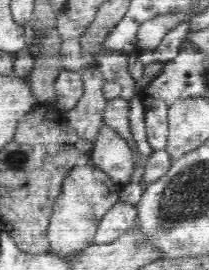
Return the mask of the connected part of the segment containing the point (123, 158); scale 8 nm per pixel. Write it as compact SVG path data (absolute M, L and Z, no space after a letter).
M103 124L89 155L92 164L104 170L122 188L132 181L134 166L131 145L115 129Z

